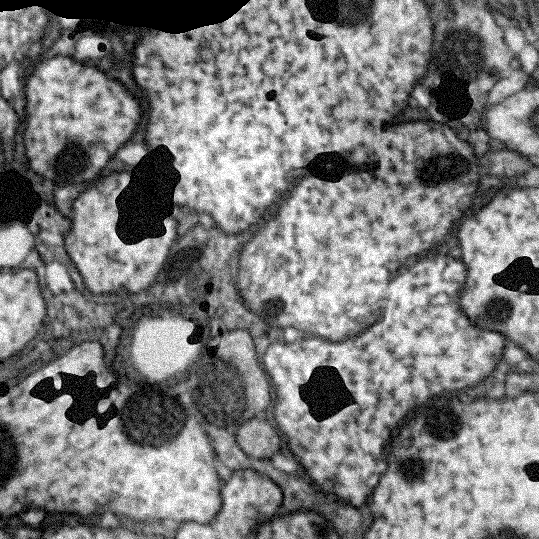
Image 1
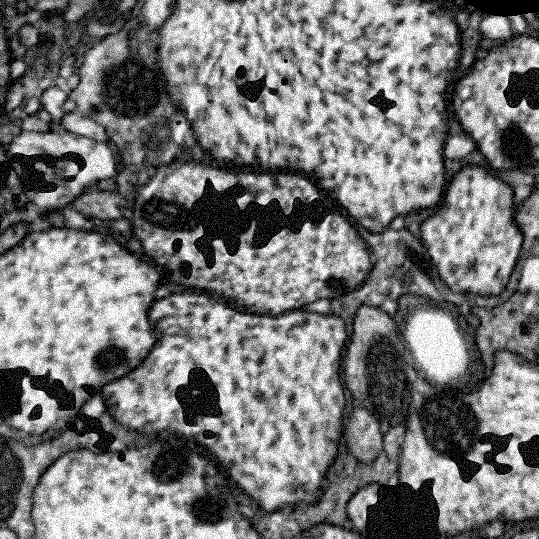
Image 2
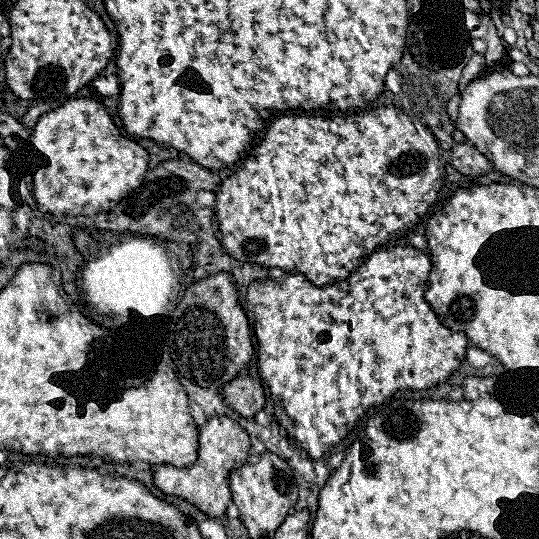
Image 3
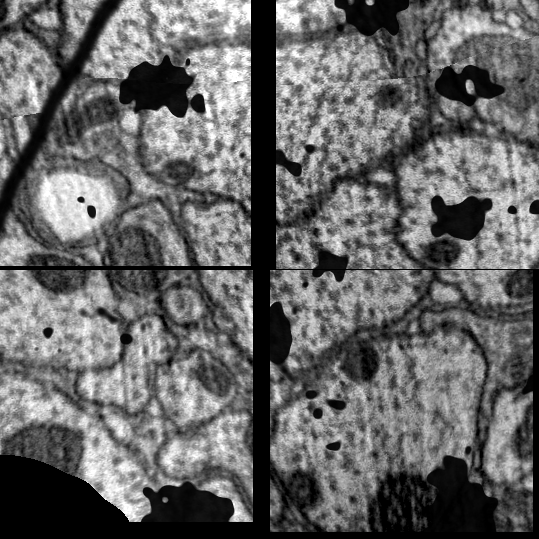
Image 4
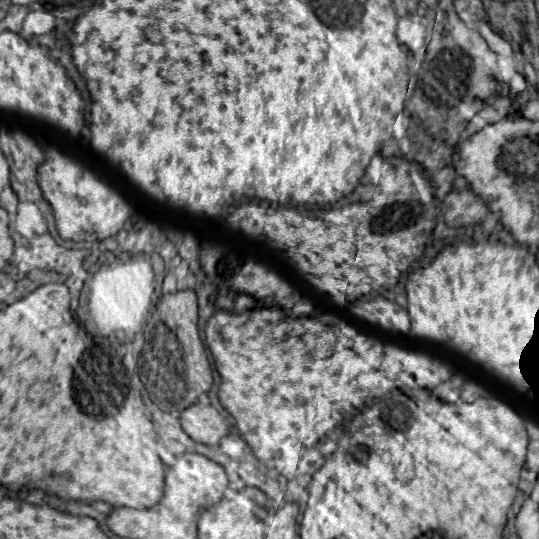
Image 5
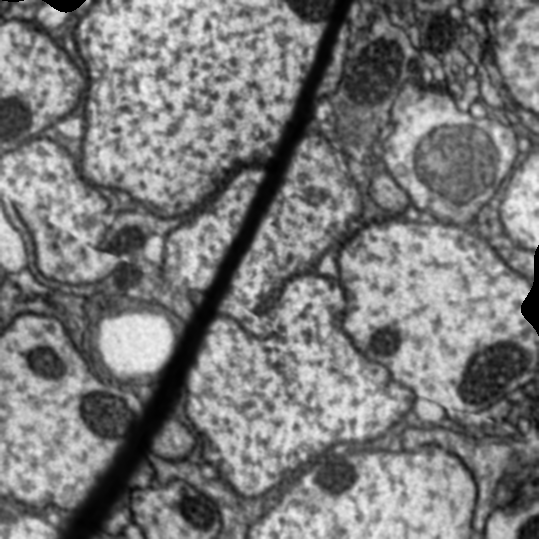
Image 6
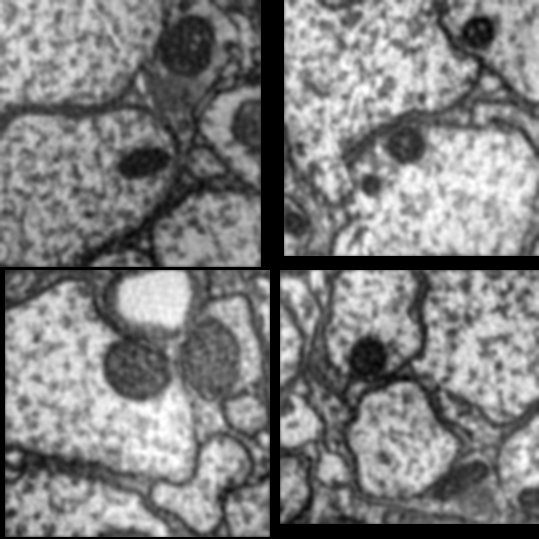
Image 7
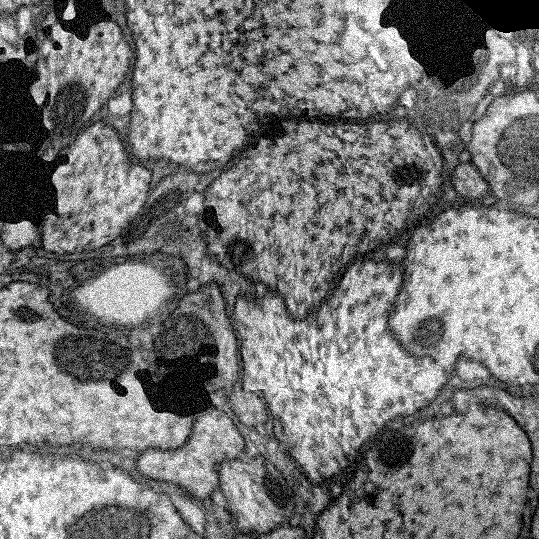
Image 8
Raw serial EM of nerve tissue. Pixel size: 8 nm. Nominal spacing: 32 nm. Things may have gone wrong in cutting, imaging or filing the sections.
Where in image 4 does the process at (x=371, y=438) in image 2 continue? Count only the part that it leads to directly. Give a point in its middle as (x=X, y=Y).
(x=186, y=306)

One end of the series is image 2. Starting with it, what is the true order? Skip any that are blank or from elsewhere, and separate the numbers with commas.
2, 1, 5, 7, 3, 8, 4, 6

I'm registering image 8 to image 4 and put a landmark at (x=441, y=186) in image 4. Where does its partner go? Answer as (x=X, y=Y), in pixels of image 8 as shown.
(x=442, y=254)

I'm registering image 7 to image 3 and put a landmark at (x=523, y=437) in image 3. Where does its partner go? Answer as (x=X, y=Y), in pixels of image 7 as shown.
(x=522, y=168)

